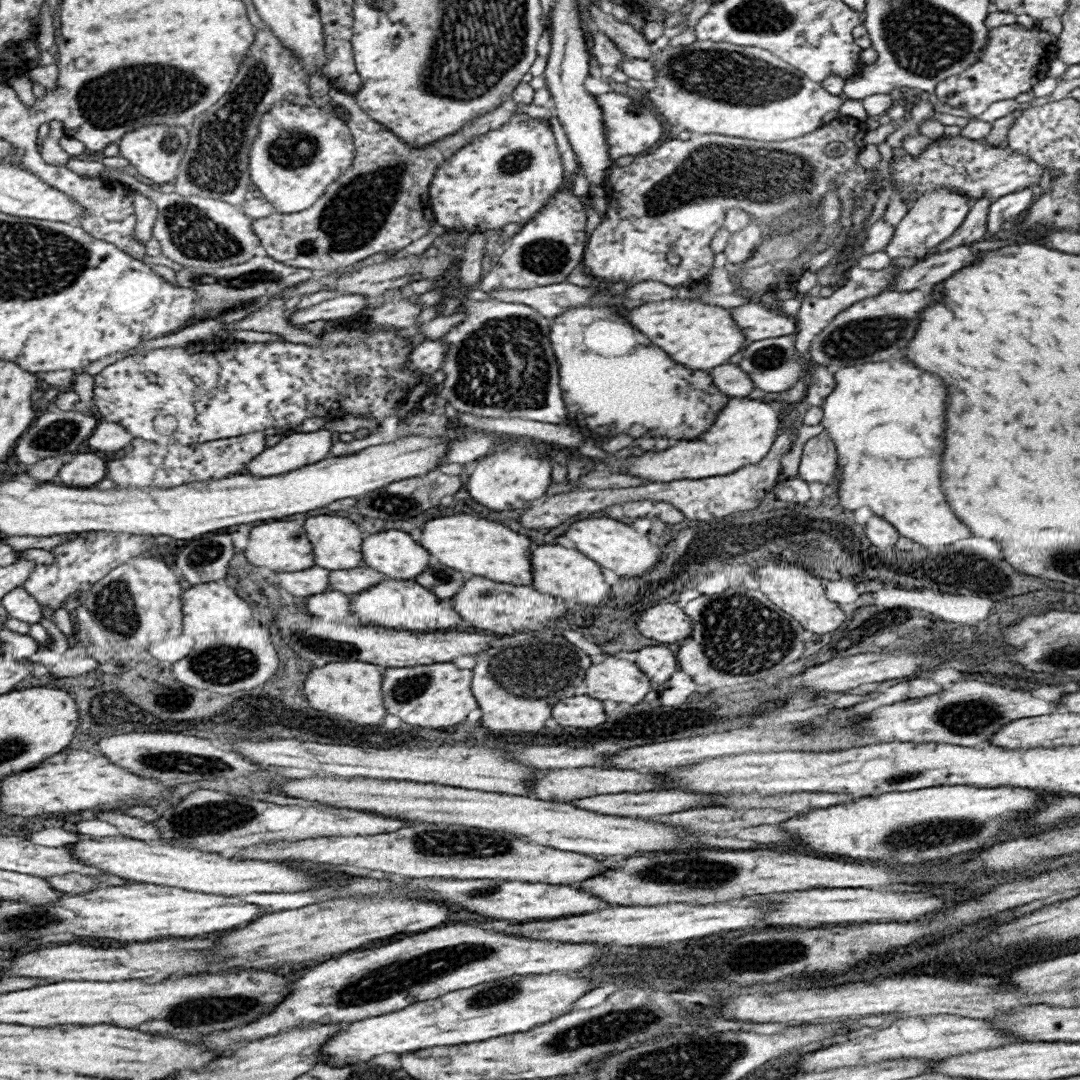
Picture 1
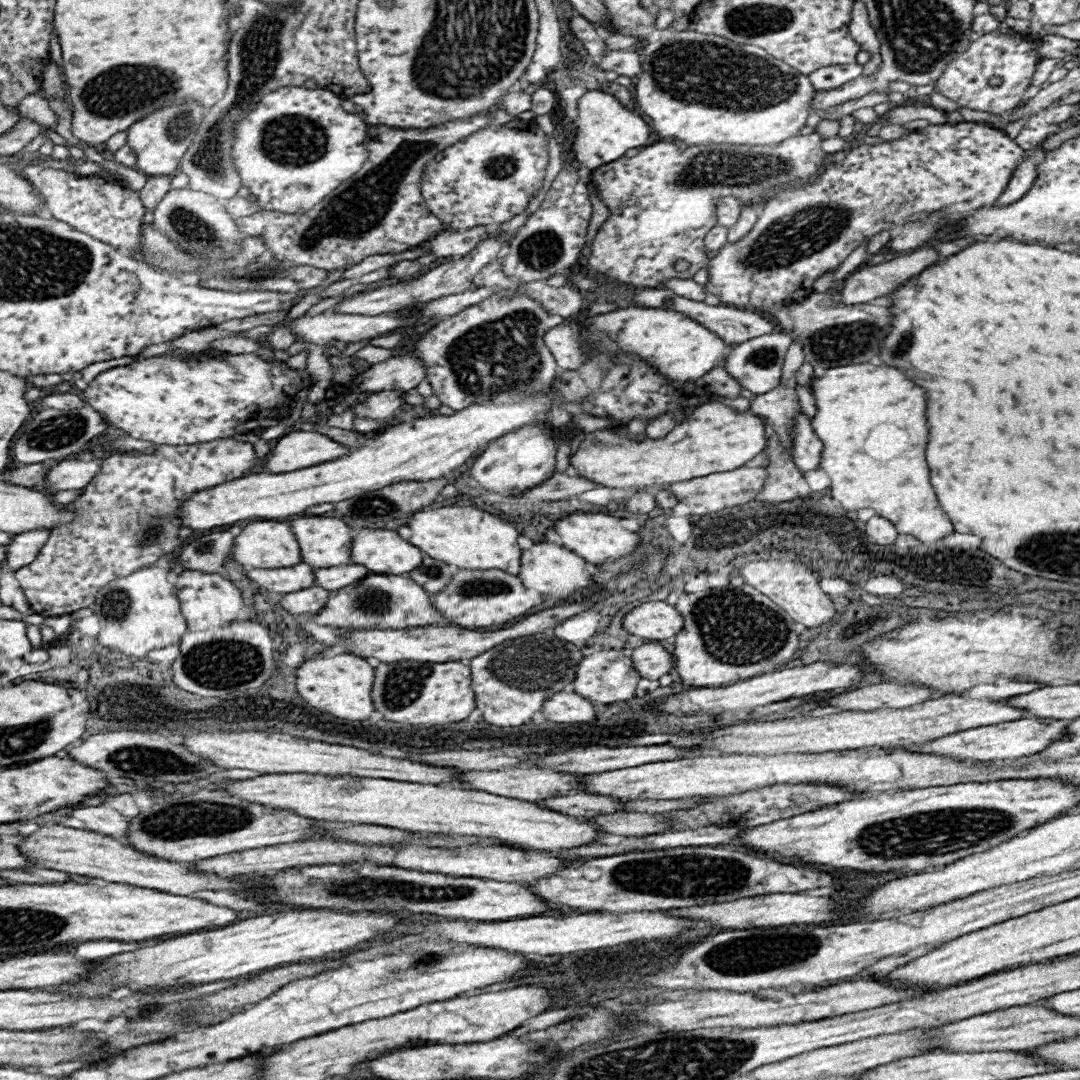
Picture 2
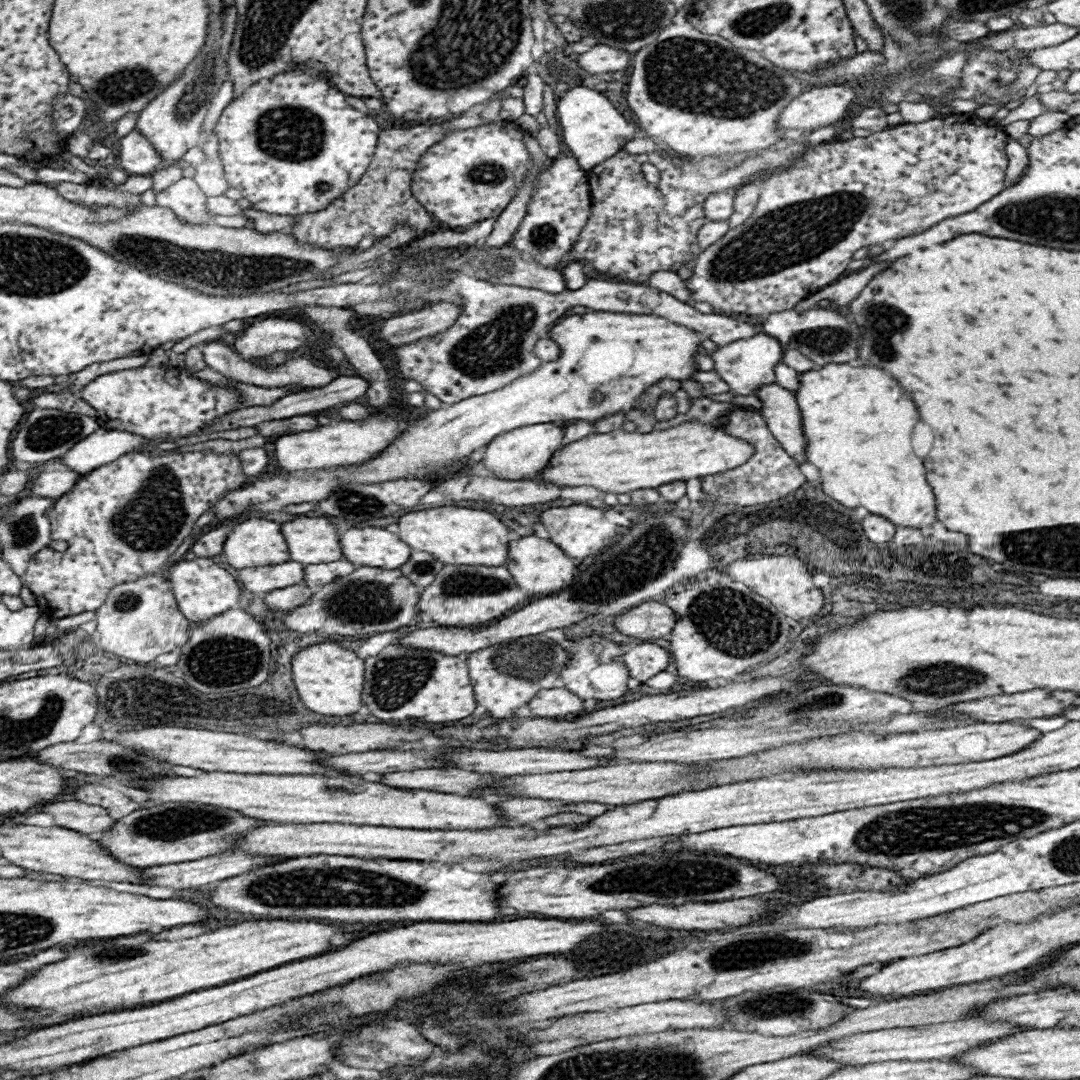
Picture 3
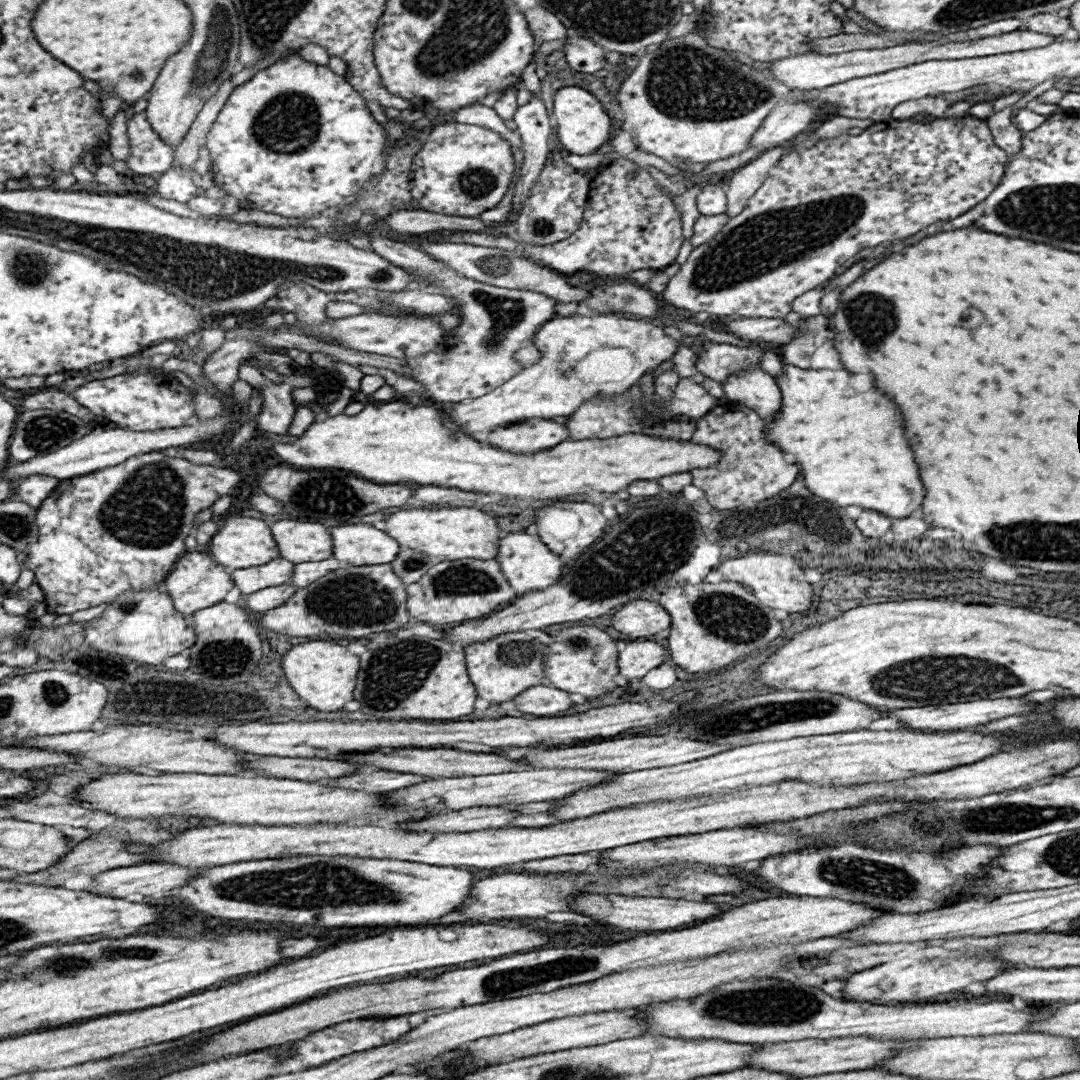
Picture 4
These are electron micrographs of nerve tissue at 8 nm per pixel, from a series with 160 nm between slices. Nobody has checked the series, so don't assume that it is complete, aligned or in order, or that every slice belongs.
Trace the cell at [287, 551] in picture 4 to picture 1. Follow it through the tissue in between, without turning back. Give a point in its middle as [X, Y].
[336, 542]

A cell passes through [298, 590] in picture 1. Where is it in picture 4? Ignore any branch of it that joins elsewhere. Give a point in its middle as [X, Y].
[278, 571]

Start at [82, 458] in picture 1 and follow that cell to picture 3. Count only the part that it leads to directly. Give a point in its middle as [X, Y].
[50, 485]

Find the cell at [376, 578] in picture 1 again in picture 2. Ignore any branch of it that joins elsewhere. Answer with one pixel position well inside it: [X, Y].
[329, 579]

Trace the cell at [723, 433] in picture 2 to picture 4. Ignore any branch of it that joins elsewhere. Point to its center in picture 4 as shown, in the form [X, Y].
[398, 442]

